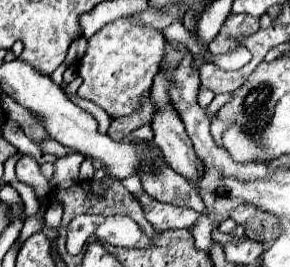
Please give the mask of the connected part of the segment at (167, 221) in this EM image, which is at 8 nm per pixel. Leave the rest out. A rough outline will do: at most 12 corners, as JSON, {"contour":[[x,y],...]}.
{"contour":[[134,197],[157,234],[191,229],[199,218],[193,209]]}

